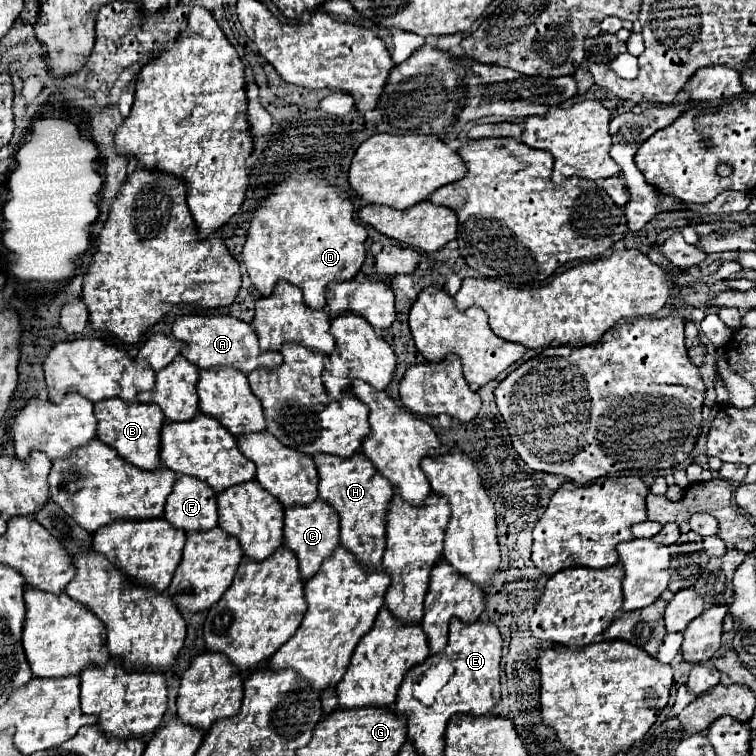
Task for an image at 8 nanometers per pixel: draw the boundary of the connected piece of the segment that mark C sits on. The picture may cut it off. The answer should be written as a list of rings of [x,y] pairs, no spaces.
[[[317,498],[307,506],[285,508],[285,546],[295,550],[299,560],[299,572],[305,580],[319,570],[321,562],[333,552],[337,544],[339,544],[339,516],[337,510],[323,498]]]

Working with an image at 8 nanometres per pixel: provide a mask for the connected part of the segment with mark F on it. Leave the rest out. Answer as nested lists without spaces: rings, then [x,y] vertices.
[[[179,476],[165,504],[165,520],[185,532],[215,528],[217,502],[213,488],[195,476]]]

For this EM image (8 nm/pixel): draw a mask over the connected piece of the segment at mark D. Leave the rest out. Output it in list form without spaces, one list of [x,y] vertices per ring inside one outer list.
[[[293,170],[259,204],[251,218],[243,246],[243,262],[255,288],[269,296],[279,280],[301,288],[313,310],[325,306],[325,286],[333,280],[351,280],[365,262],[367,230],[353,218],[349,194],[329,184],[321,170]]]

